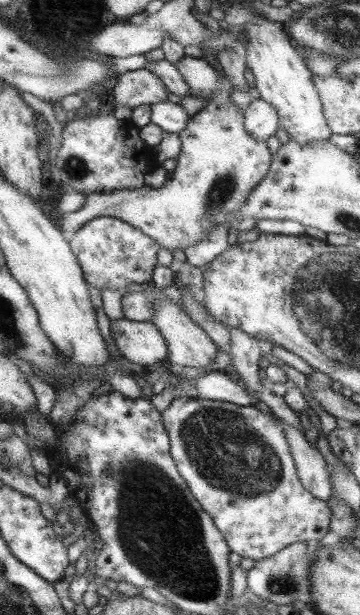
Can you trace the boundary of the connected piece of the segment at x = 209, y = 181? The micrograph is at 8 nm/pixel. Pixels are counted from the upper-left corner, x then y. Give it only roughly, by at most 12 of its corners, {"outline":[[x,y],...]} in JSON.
{"outline":[[203,57],[174,67],[206,105],[159,188],[87,194],[62,233],[106,215],[170,253],[244,205],[268,145]]}

